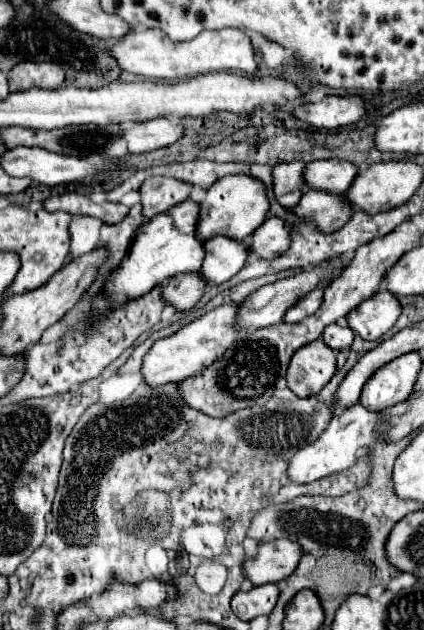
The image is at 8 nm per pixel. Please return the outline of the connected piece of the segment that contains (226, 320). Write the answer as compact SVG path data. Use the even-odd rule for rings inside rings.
M237 302L221 304L221 306L205 312L203 316L195 318L187 326L179 328L173 336L157 340L153 344L153 348L149 350L149 354L143 358L145 382L151 386L161 386L167 382L181 382L181 380L209 368L209 364L213 364L213 360L217 360L217 356L223 356L241 336L241 330L235 324L239 308L241 308L241 304L237 304Z

